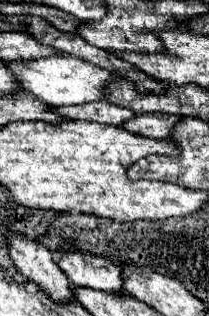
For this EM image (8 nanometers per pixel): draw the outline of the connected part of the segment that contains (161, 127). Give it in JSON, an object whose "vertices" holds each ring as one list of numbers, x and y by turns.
{"vertices":[[138,113,134,119,130,119,130,123,124,123,122,129,134,131,150,139,166,139,178,121,180,121,180,115,162,115,162,113,142,115]]}

